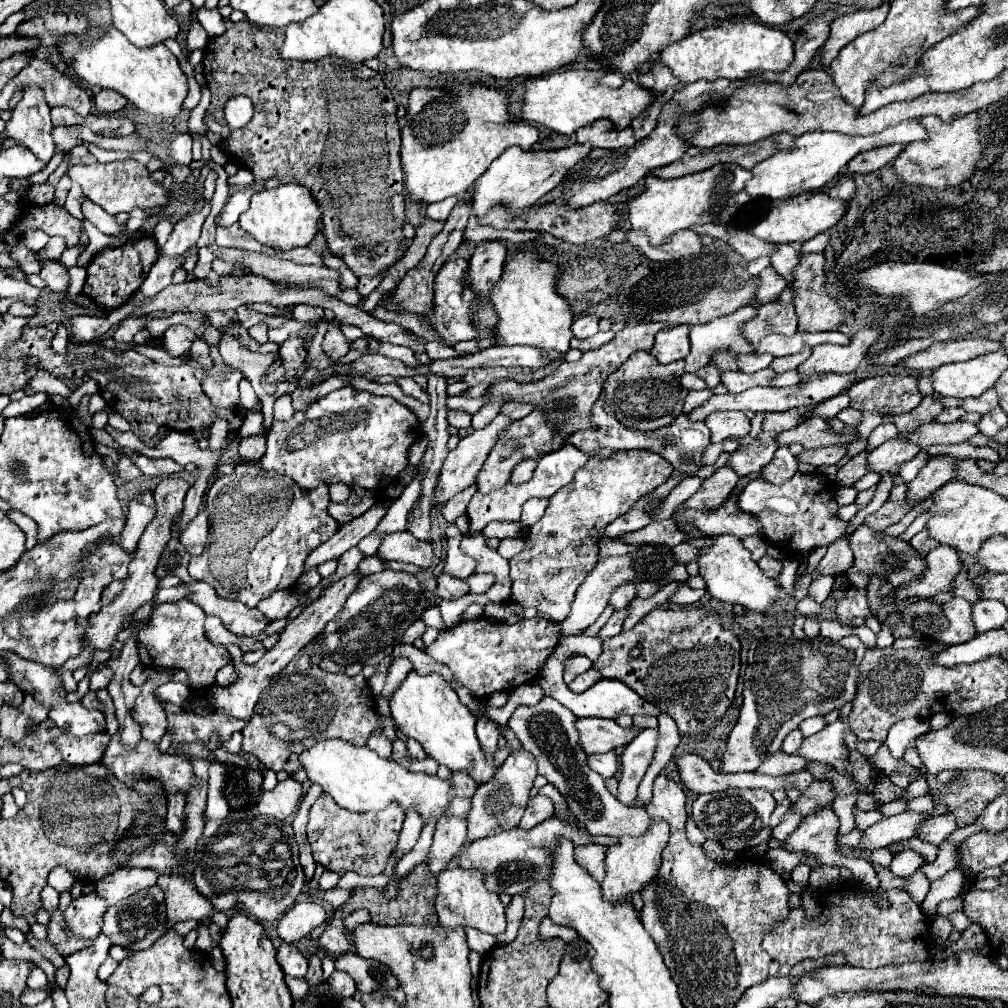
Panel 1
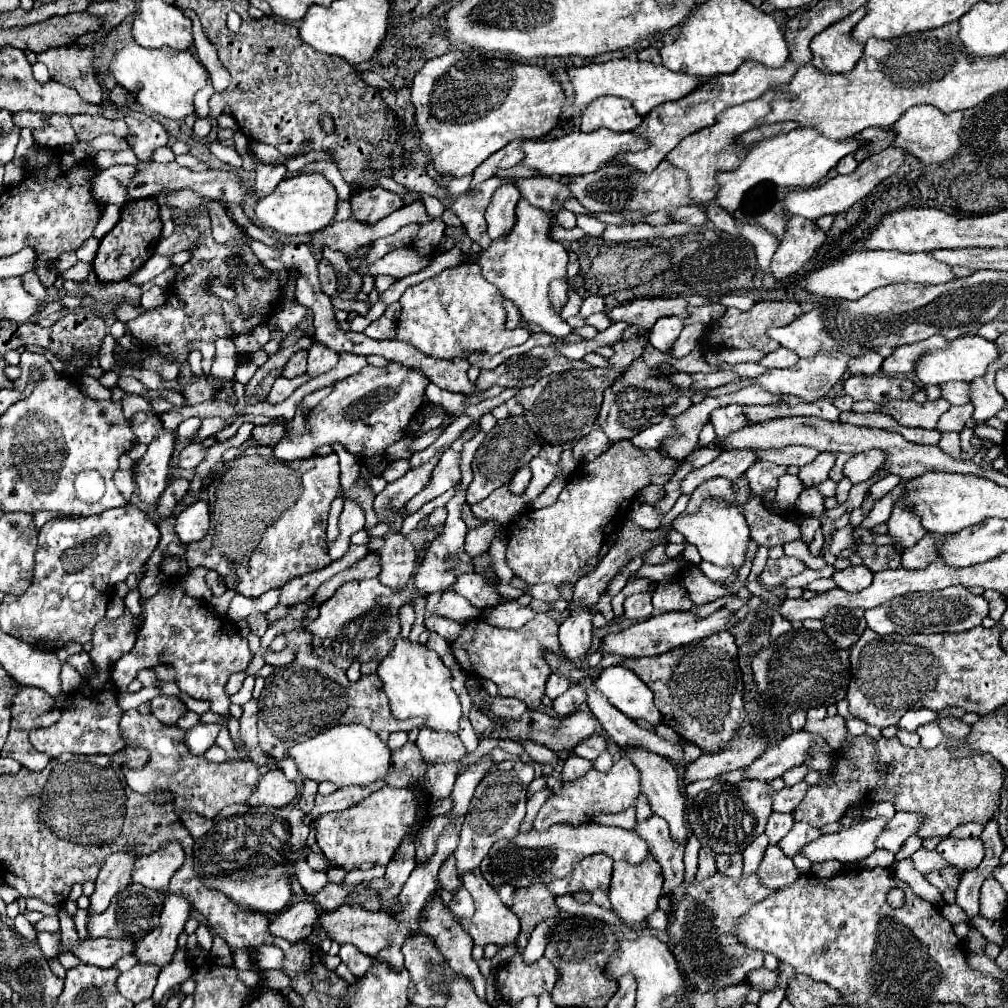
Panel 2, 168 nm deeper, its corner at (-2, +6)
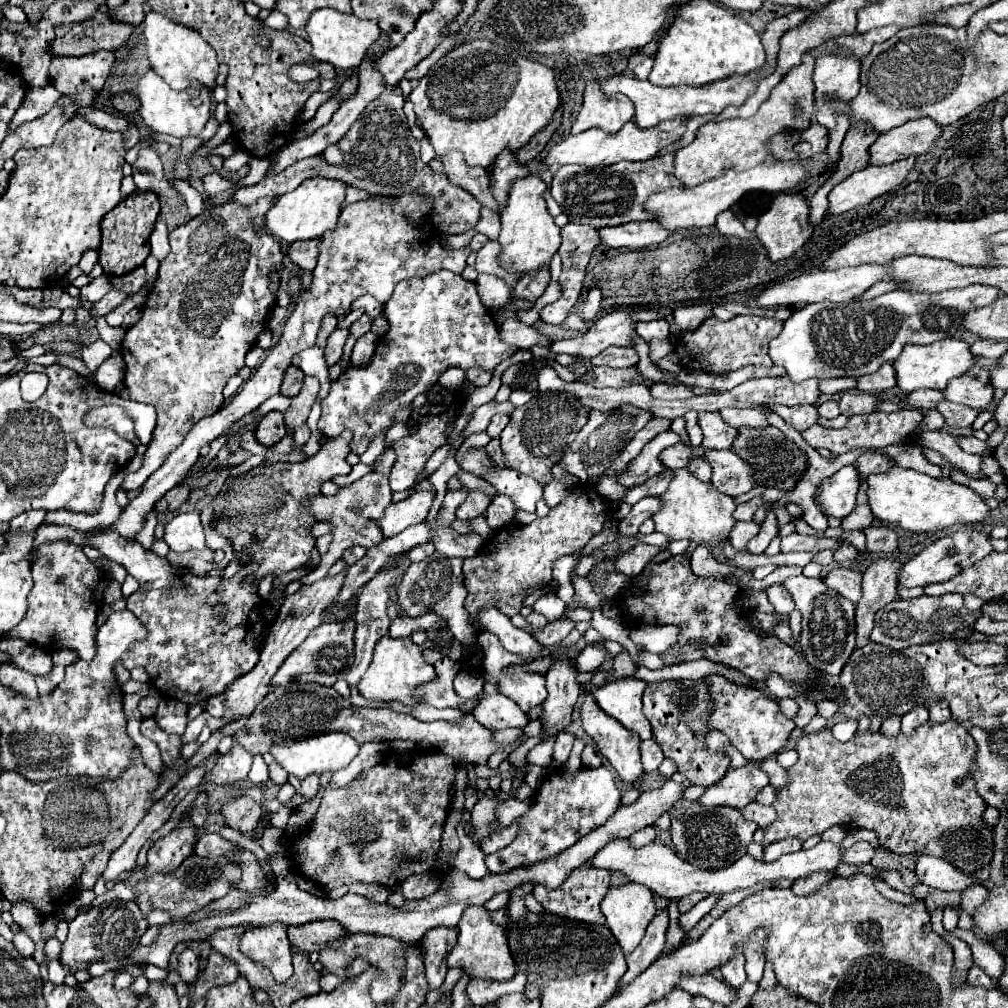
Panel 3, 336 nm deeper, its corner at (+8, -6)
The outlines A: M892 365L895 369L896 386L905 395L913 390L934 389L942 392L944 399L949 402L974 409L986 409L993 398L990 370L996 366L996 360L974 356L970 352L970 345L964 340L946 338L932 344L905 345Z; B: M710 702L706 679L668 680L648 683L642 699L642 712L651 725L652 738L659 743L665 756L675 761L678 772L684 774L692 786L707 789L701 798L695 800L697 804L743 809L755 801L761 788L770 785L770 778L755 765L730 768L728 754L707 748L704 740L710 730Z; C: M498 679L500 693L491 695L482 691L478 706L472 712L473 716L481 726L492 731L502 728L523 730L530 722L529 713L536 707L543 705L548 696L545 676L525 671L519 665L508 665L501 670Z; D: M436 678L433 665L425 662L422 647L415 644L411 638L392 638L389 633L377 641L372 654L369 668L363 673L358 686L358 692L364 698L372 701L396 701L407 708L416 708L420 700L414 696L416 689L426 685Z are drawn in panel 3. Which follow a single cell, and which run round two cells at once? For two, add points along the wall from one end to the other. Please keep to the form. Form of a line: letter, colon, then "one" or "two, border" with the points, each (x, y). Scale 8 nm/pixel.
A: two, border (974, 356), (974, 362), (971, 367), (959, 376), (955, 376), (940, 391)
B: two, border (730, 768), (720, 779), (706, 788)
C: two, border (500, 693), (502, 692), (522, 711), (528, 714)
D: one

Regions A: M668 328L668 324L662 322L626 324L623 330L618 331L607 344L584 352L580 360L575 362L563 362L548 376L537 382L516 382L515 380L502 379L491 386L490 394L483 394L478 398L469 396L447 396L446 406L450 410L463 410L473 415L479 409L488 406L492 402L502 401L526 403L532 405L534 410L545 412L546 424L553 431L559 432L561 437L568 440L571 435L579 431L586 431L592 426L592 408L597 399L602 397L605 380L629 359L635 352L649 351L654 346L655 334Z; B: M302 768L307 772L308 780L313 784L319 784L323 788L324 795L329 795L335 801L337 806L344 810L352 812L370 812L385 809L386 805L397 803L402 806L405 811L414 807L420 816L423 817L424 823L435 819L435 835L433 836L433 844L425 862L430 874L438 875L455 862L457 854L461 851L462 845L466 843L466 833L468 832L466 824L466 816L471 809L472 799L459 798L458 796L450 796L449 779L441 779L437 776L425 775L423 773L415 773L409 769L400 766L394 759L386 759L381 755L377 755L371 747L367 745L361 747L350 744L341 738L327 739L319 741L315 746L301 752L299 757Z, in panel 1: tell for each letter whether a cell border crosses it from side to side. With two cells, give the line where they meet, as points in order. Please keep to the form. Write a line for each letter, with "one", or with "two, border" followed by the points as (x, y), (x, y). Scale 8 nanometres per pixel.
A: one
B: two, border (465, 817), (444, 814), (436, 821)

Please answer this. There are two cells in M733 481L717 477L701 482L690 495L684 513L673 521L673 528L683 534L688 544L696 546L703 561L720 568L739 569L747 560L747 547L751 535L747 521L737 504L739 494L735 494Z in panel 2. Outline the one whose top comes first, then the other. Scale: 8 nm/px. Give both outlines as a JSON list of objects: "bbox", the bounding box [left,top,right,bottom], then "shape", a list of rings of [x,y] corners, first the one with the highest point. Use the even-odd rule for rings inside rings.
[{"bbox":[684,477,739,514],"shape":[[[717,477],[701,482],[690,495],[684,513],[693,514],[699,512],[703,501],[709,499],[720,500],[727,504],[736,504],[739,494],[735,494],[733,481],[729,480],[729,478]]]},{"bbox":[673,500,751,569],"shape":[[[704,500],[699,512],[693,514],[681,513],[673,521],[673,528],[683,534],[688,544],[696,546],[703,561],[715,564],[720,568],[739,569],[747,560],[747,547],[751,535],[747,521],[739,505],[727,504],[720,500]]]}]

